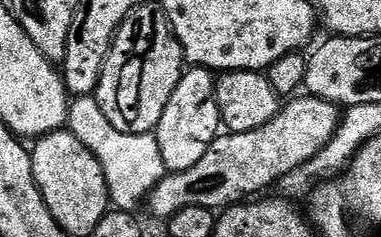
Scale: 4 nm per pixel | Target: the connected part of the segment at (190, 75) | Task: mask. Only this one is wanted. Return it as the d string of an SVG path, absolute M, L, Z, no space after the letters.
M191 66L184 69L177 88L173 88L173 96L169 96L169 104L165 104L165 112L161 112L161 120L153 132L167 172L176 174L185 172L185 168L193 168L193 164L197 164L197 160L209 152L213 140L219 137L221 123L216 81L216 75L204 66Z

